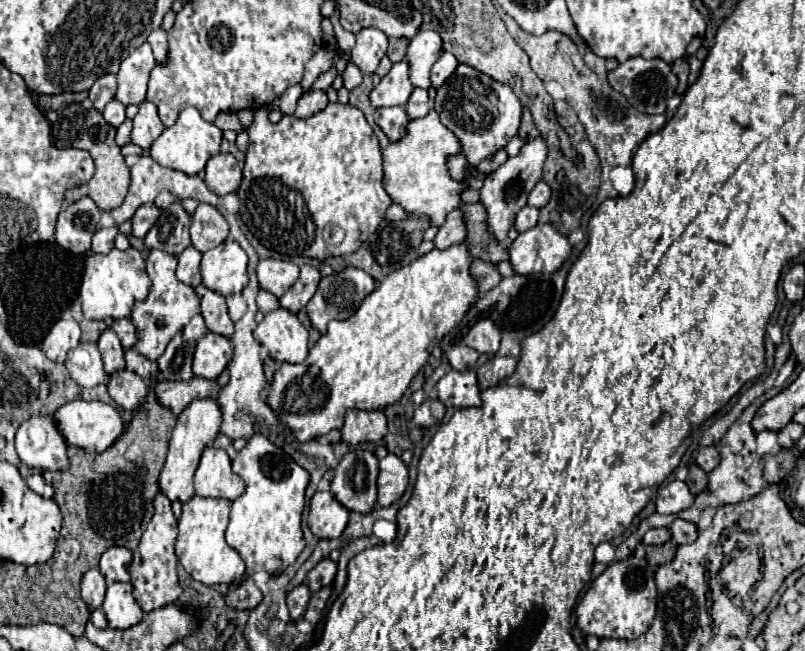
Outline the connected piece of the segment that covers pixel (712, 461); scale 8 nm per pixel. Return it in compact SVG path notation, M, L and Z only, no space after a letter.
M706 446L698 452L696 456L696 464L704 470L704 472L712 472L720 462L720 456L718 456L718 450L714 446Z

